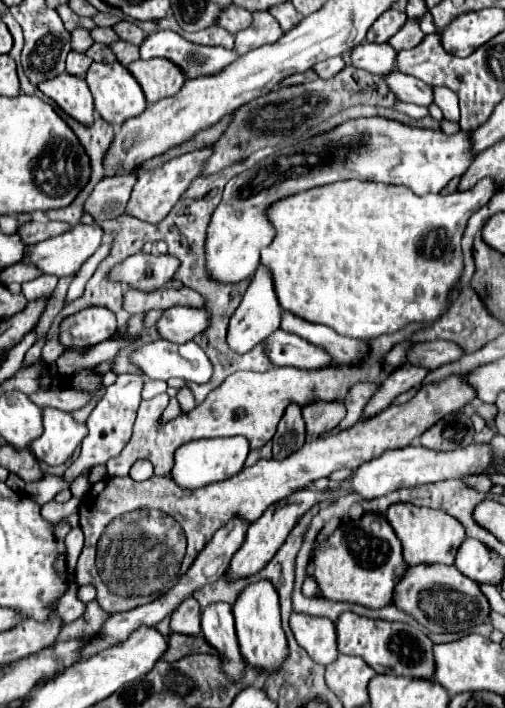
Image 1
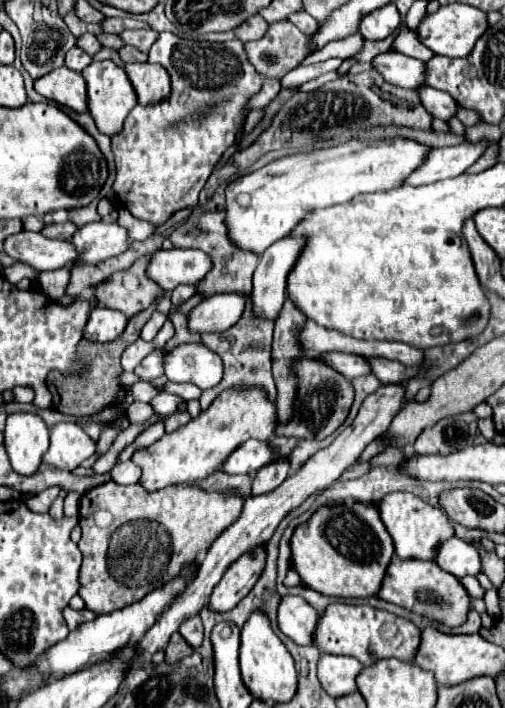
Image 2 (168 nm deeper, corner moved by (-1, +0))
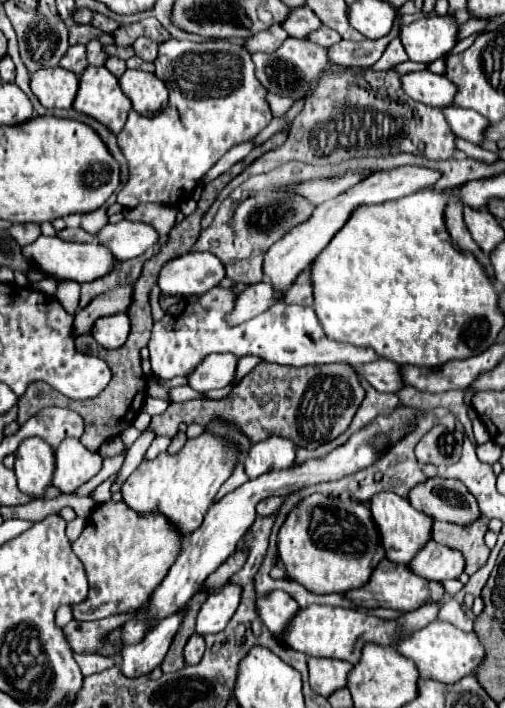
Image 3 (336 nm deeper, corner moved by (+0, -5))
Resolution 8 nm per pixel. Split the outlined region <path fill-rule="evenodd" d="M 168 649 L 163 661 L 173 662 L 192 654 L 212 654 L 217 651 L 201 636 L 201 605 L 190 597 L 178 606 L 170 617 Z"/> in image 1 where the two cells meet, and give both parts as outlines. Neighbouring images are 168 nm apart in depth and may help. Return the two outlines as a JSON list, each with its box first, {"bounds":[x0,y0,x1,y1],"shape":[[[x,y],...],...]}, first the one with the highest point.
[{"bounds":[170,597,201,636],"shape":[[[190,597],[170,617],[170,631],[188,636],[201,636],[201,605]]]},{"bounds":[163,632,217,662],"shape":[[[176,632],[168,637],[168,649],[165,651],[163,661],[173,662],[192,654],[212,654],[217,656],[217,651],[206,642],[204,636],[181,635]]]}]

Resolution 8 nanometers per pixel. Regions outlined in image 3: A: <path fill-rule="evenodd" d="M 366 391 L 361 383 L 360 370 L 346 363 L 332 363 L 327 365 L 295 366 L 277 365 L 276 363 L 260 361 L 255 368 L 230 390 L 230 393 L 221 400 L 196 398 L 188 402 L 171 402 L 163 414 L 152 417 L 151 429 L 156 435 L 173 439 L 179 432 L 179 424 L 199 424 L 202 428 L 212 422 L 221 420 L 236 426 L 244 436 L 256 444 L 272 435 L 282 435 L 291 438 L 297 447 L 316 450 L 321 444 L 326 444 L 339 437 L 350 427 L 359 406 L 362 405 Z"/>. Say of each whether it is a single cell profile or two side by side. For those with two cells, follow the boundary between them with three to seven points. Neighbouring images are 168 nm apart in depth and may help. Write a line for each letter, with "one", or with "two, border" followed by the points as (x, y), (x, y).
A: one

